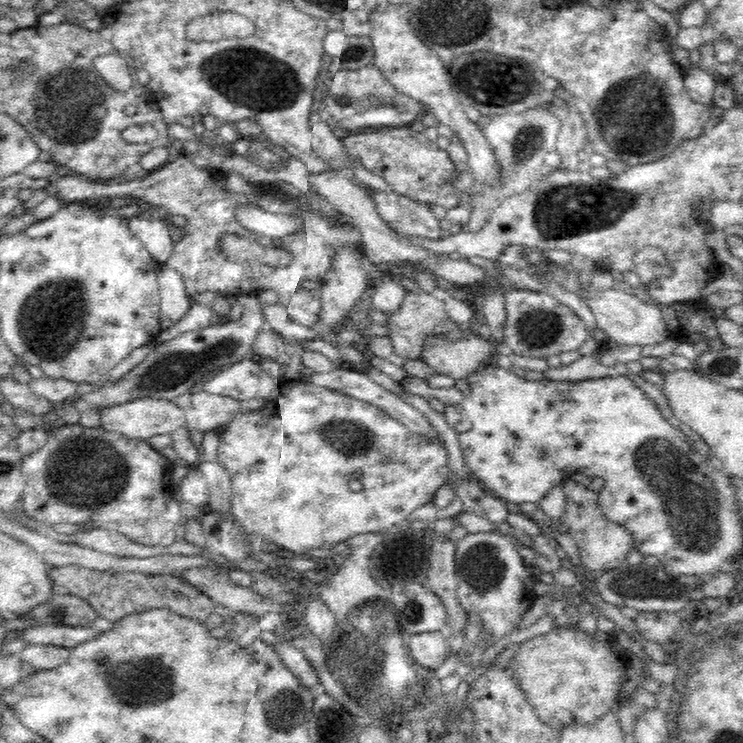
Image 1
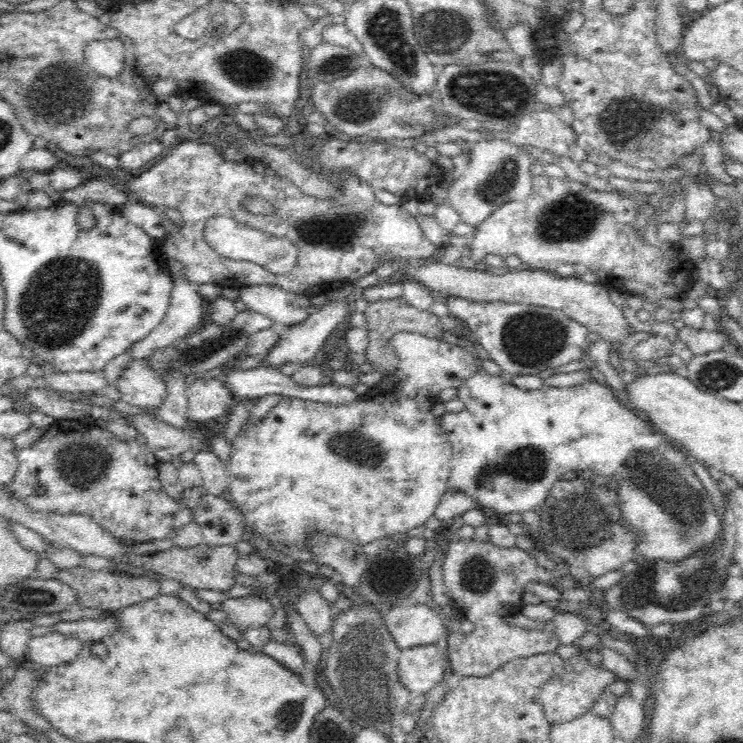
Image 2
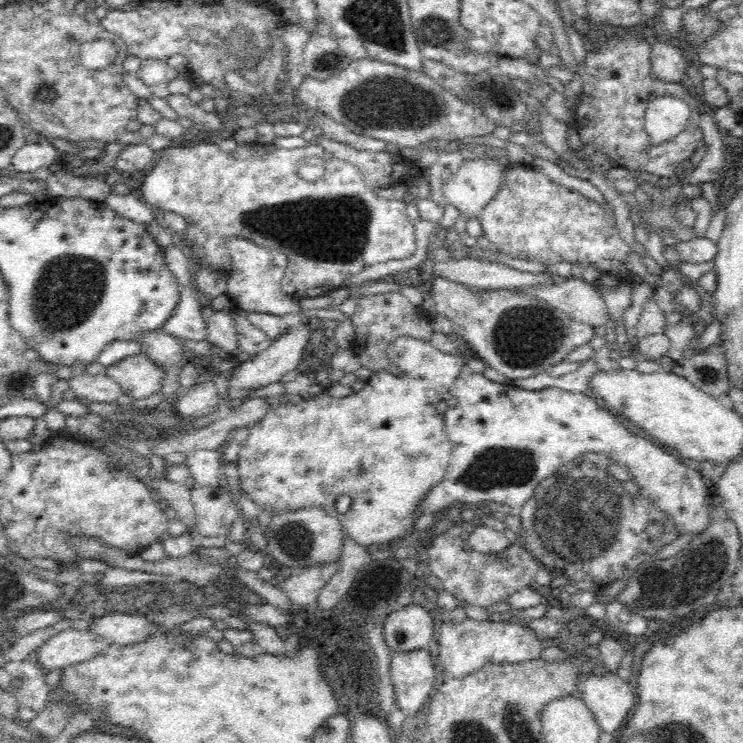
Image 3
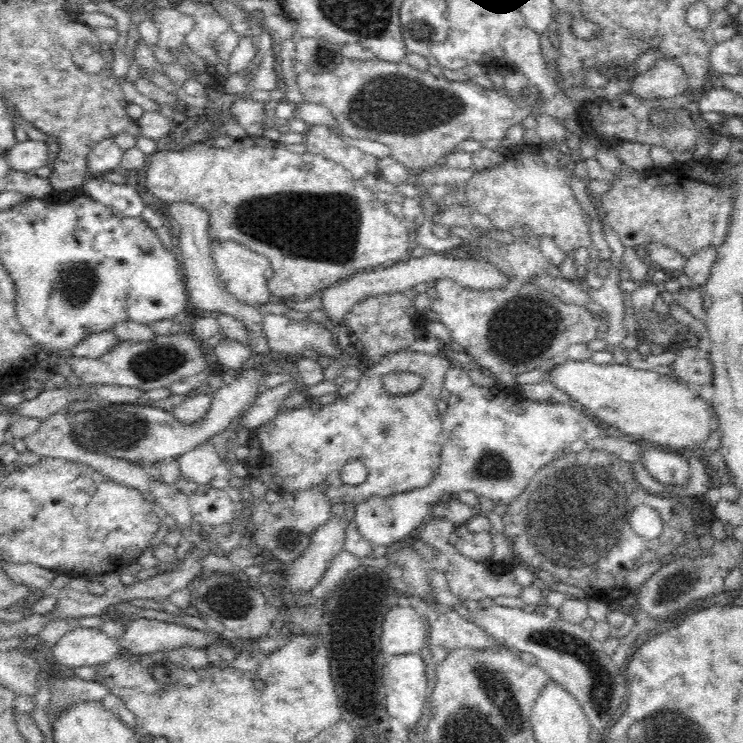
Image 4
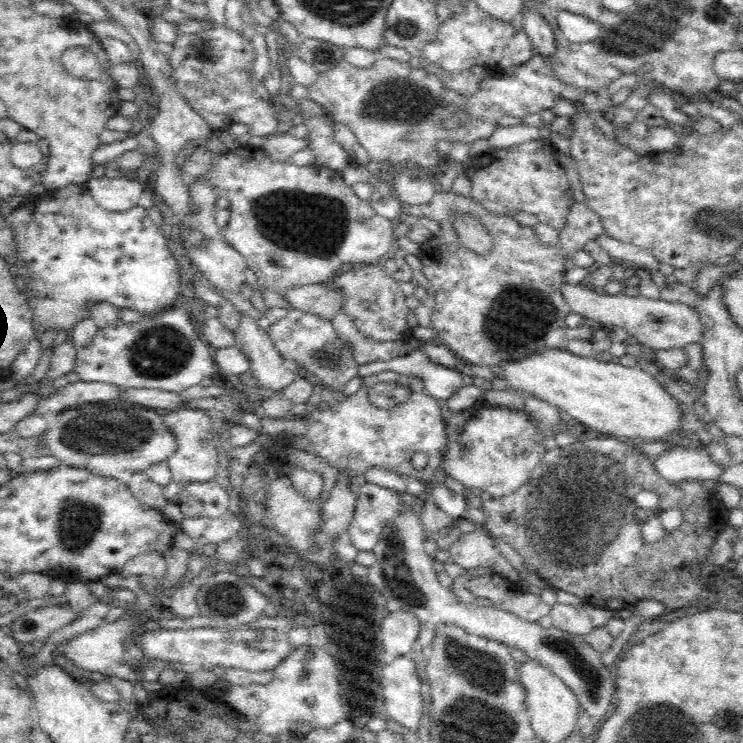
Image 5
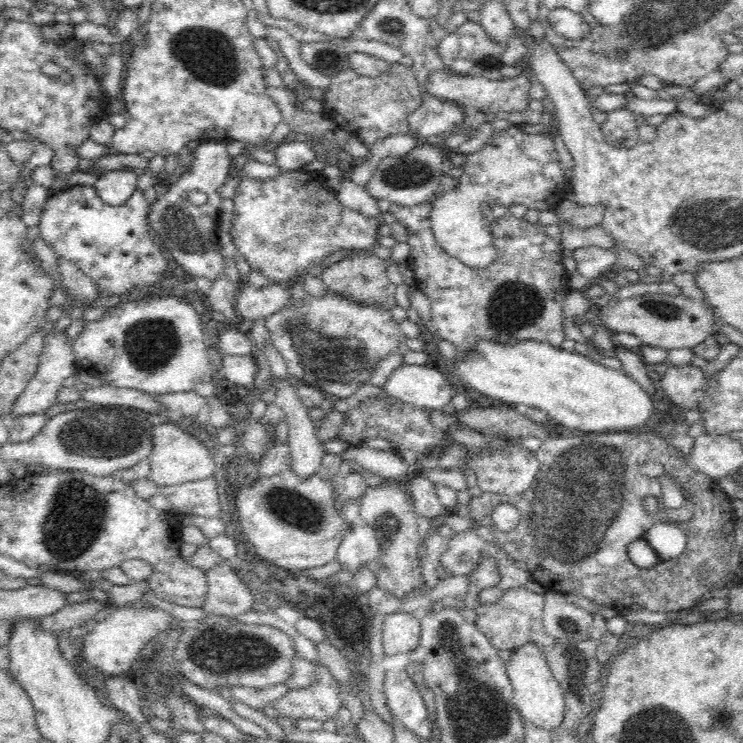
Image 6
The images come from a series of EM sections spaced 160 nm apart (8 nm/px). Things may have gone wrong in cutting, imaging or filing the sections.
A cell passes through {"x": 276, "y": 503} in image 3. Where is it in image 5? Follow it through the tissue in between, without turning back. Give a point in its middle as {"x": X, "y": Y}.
{"x": 354, "y": 436}

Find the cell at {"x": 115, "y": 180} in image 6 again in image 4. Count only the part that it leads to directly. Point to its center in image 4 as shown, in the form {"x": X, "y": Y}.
{"x": 123, "y": 200}

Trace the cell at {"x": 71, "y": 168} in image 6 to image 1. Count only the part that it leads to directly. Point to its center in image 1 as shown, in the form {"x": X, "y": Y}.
{"x": 67, "y": 110}

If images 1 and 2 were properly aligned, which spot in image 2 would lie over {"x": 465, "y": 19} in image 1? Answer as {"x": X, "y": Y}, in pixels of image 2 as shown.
{"x": 463, "y": 30}

